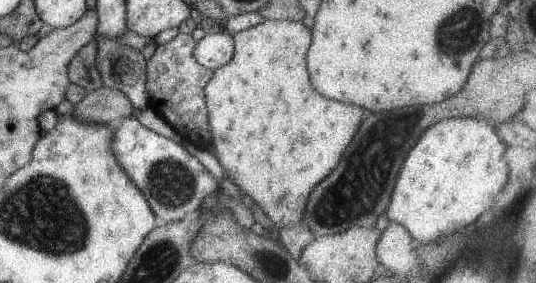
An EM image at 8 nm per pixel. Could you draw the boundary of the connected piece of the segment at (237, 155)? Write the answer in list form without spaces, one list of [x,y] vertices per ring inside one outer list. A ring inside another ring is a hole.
[[[264,19],[261,24],[233,35],[235,51],[232,60],[213,71],[212,78],[204,87],[208,111],[207,123],[213,138],[212,146],[214,146],[212,153],[223,167],[228,185],[231,188],[242,190],[246,194],[248,202],[258,204],[263,212],[266,213],[266,216],[274,222],[276,232],[283,226],[303,220],[302,214],[304,214],[306,208],[308,194],[312,192],[318,182],[322,182],[334,170],[334,166],[338,166],[338,162],[342,158],[342,152],[346,150],[346,146],[352,142],[352,138],[358,132],[358,126],[363,121],[362,116],[366,116],[364,110],[358,108],[358,106],[348,106],[348,104],[342,104],[342,102],[336,102],[336,100],[328,100],[328,98],[316,94],[316,90],[310,84],[310,74],[306,70],[306,54],[311,43],[310,38],[312,38],[311,31],[300,21]]]

